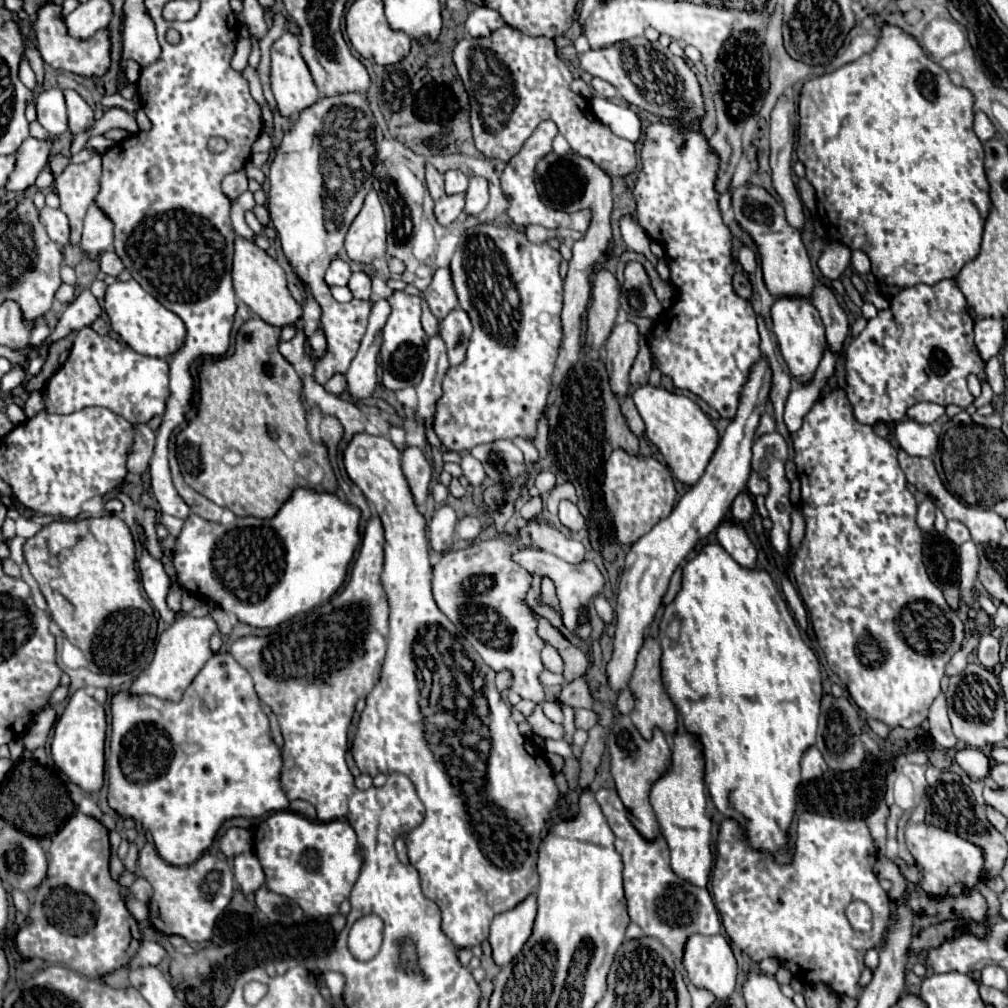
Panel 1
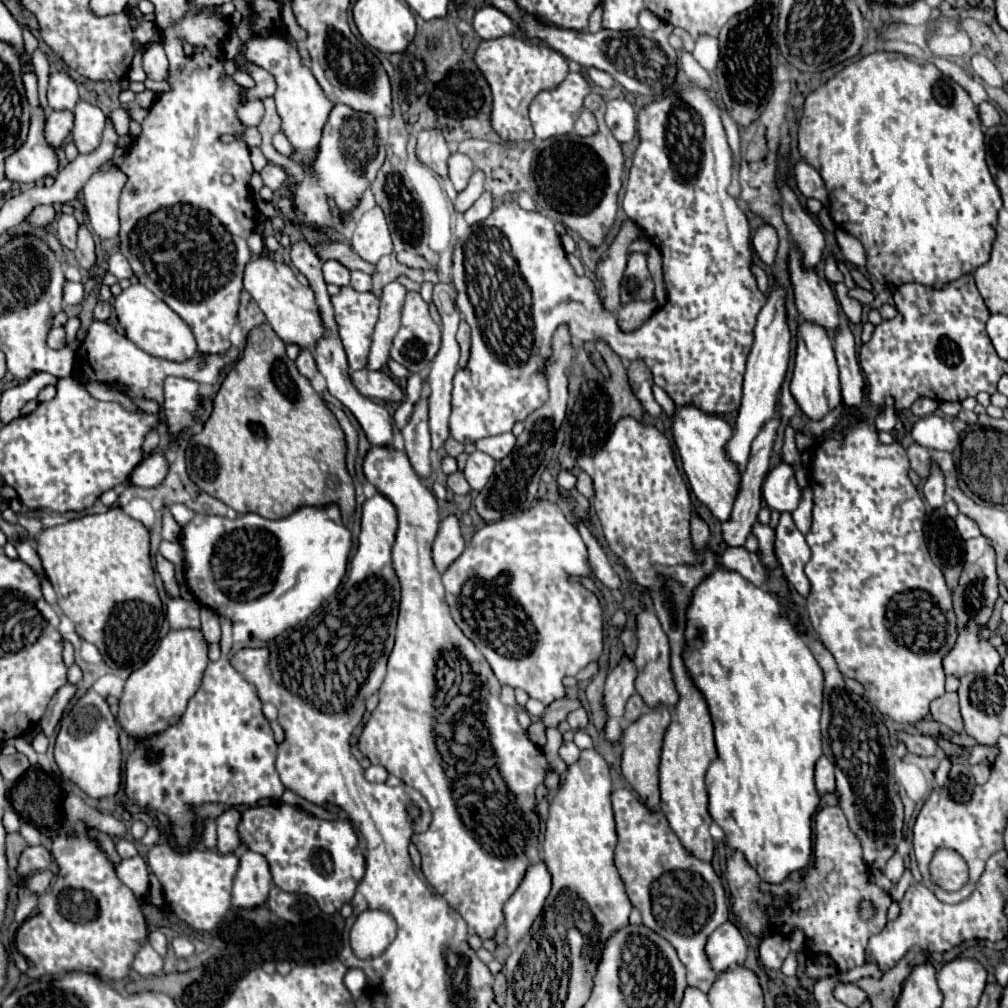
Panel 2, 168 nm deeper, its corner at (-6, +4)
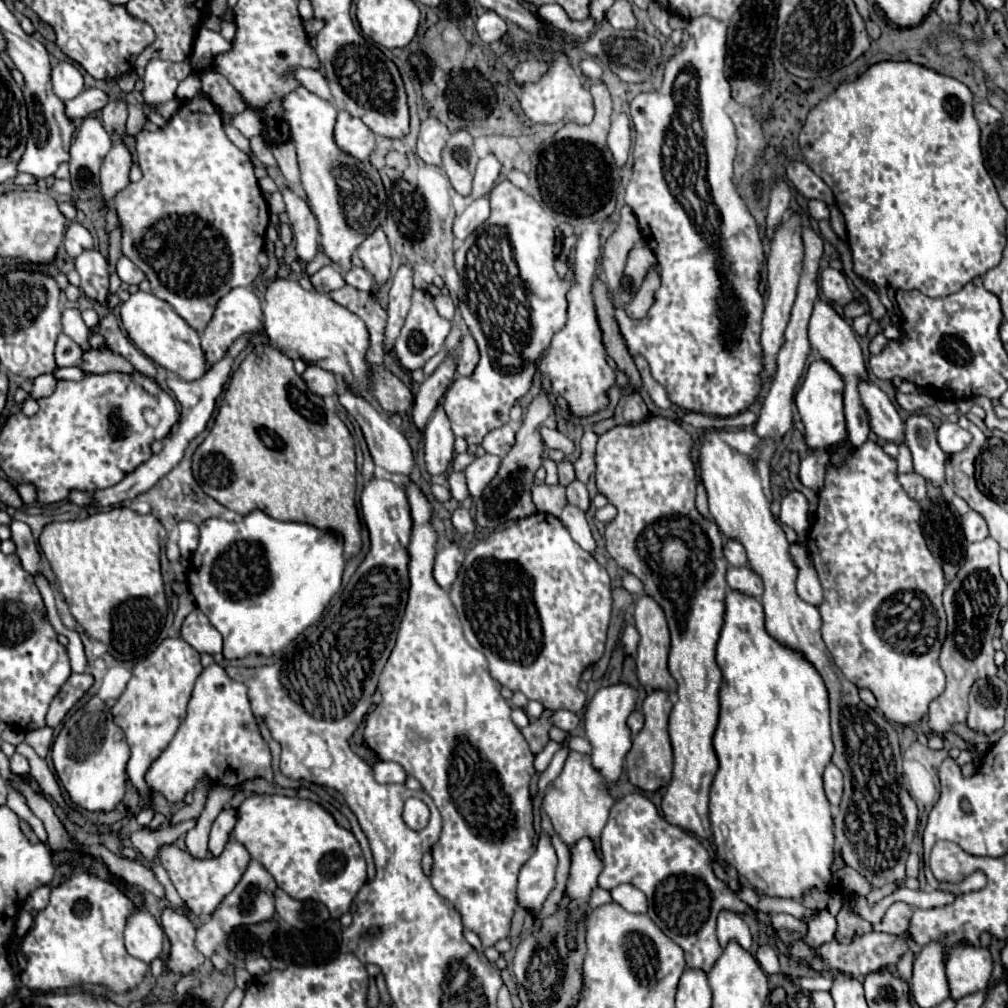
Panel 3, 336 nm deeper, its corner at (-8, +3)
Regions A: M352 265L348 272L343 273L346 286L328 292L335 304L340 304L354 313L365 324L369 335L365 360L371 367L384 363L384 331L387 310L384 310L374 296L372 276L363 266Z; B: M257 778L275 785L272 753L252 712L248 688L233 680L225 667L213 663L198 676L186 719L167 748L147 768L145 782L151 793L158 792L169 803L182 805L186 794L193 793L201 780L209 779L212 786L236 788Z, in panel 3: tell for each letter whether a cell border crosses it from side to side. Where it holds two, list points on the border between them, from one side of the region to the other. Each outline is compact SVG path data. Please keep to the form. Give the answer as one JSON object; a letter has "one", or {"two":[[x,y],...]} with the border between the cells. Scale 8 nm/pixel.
{"A":{"two":[[346,286],[352,285],[357,289],[372,291]]},"B":"one"}

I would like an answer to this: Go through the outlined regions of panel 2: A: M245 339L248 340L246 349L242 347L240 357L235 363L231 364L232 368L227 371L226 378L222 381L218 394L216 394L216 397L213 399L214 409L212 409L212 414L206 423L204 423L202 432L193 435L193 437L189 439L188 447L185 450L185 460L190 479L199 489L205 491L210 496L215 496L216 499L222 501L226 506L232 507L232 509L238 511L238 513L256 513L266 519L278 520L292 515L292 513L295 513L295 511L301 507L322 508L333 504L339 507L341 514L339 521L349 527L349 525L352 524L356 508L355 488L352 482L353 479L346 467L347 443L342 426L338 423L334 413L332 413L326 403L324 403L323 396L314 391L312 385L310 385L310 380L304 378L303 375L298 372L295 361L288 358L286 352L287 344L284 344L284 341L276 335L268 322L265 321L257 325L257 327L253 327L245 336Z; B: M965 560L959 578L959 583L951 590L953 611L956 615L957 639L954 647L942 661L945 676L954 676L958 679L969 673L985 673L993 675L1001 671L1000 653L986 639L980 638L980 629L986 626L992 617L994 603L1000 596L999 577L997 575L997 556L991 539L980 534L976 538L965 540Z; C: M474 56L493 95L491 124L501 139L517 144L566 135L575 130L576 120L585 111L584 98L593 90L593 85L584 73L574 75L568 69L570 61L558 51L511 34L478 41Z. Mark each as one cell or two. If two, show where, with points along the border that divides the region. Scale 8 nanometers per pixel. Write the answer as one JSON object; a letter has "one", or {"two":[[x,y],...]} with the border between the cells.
{"A":"one","B":"one","C":{"two":[[571,72],[552,88],[542,90],[529,103],[528,118],[535,138]]}}

